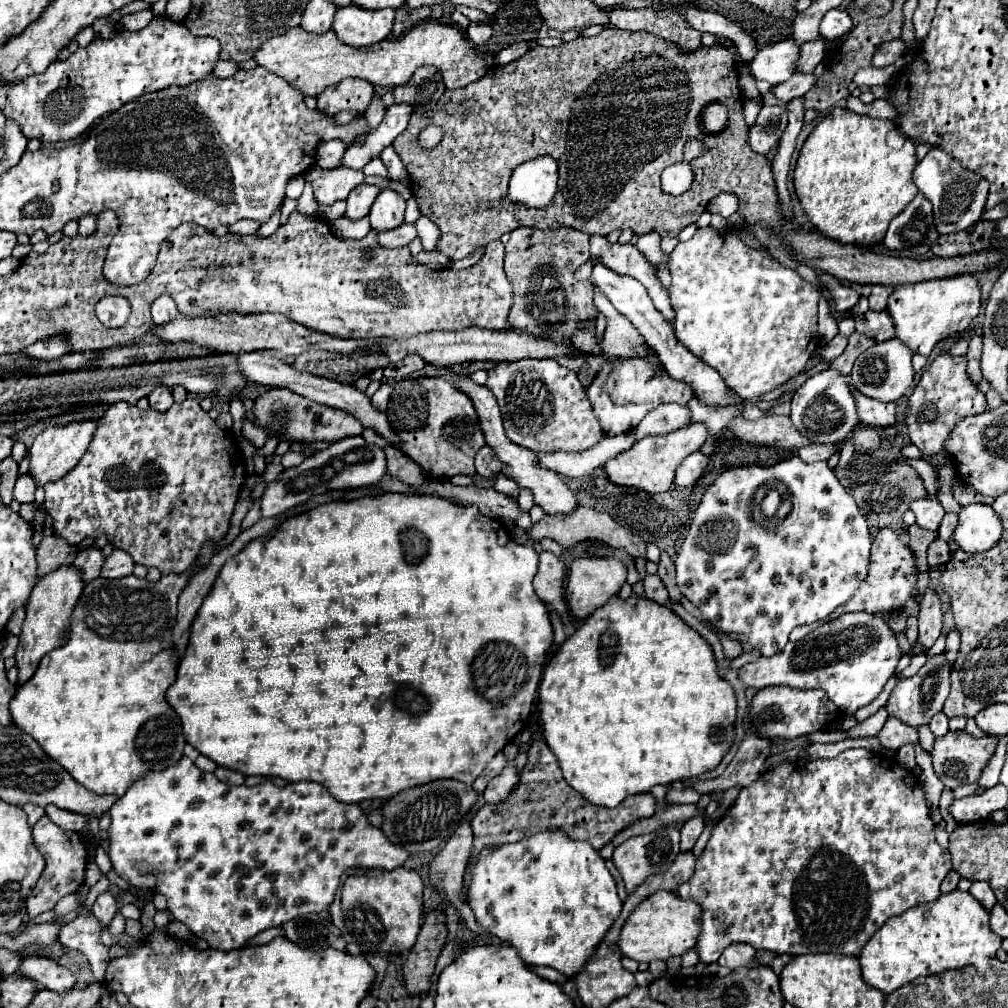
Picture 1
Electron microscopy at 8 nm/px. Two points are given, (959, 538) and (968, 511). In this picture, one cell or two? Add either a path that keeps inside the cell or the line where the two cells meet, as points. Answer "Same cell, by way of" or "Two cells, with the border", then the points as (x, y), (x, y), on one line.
Same cell, by way of (968, 525)

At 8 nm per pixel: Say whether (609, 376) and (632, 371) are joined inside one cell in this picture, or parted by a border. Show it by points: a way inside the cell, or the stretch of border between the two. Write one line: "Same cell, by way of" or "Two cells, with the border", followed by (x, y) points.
Same cell, by way of (620, 371)

